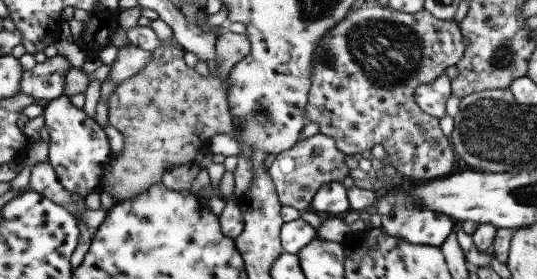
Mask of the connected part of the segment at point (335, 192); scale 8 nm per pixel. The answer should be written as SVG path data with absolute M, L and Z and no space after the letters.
M340 182L322 185L312 196L309 205L310 210L321 216L334 216L350 209L348 189L345 189Z

